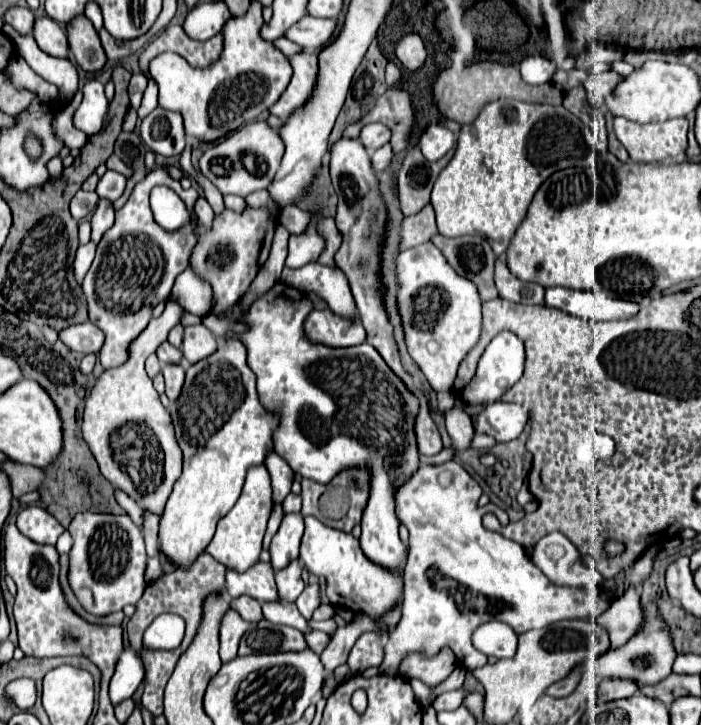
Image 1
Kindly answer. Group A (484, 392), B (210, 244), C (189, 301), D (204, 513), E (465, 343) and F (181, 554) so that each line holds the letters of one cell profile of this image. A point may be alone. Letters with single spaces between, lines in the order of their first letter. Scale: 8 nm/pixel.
A
B
C
D F
E

